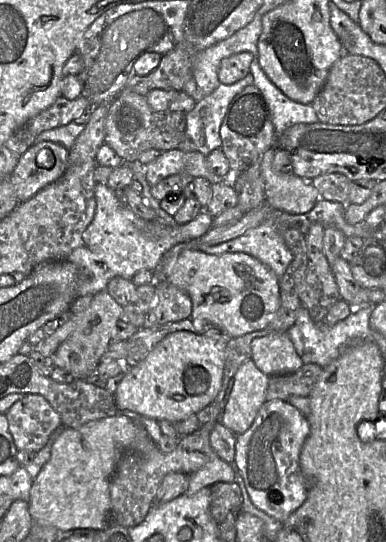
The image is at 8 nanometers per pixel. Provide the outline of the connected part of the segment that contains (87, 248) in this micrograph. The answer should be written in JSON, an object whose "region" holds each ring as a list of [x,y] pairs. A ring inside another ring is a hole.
{"region":[[[107,183],[96,184],[95,199],[95,216],[83,232],[80,245],[67,257],[79,269],[76,297],[106,290],[108,282],[116,276],[131,280],[142,269],[157,272],[167,251],[177,244],[200,238],[212,227],[213,217],[205,211],[184,225],[143,220],[117,198]]]}

